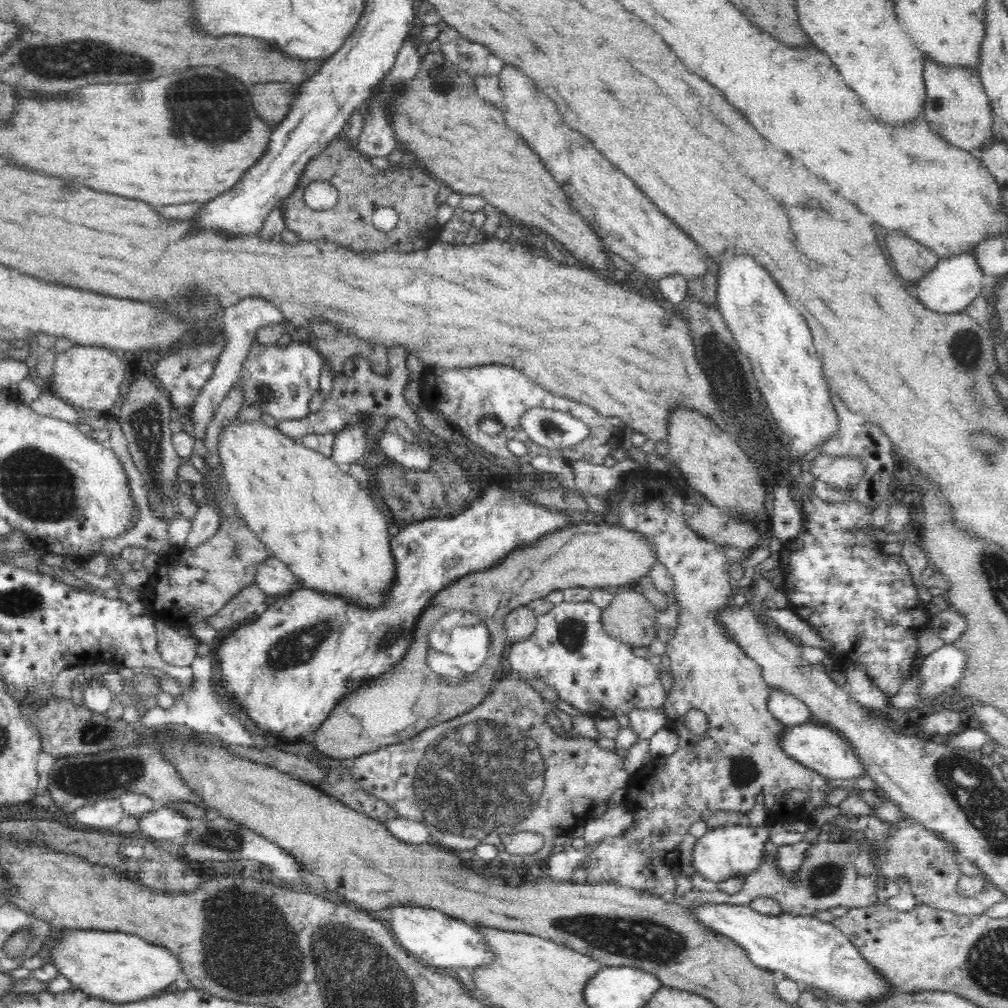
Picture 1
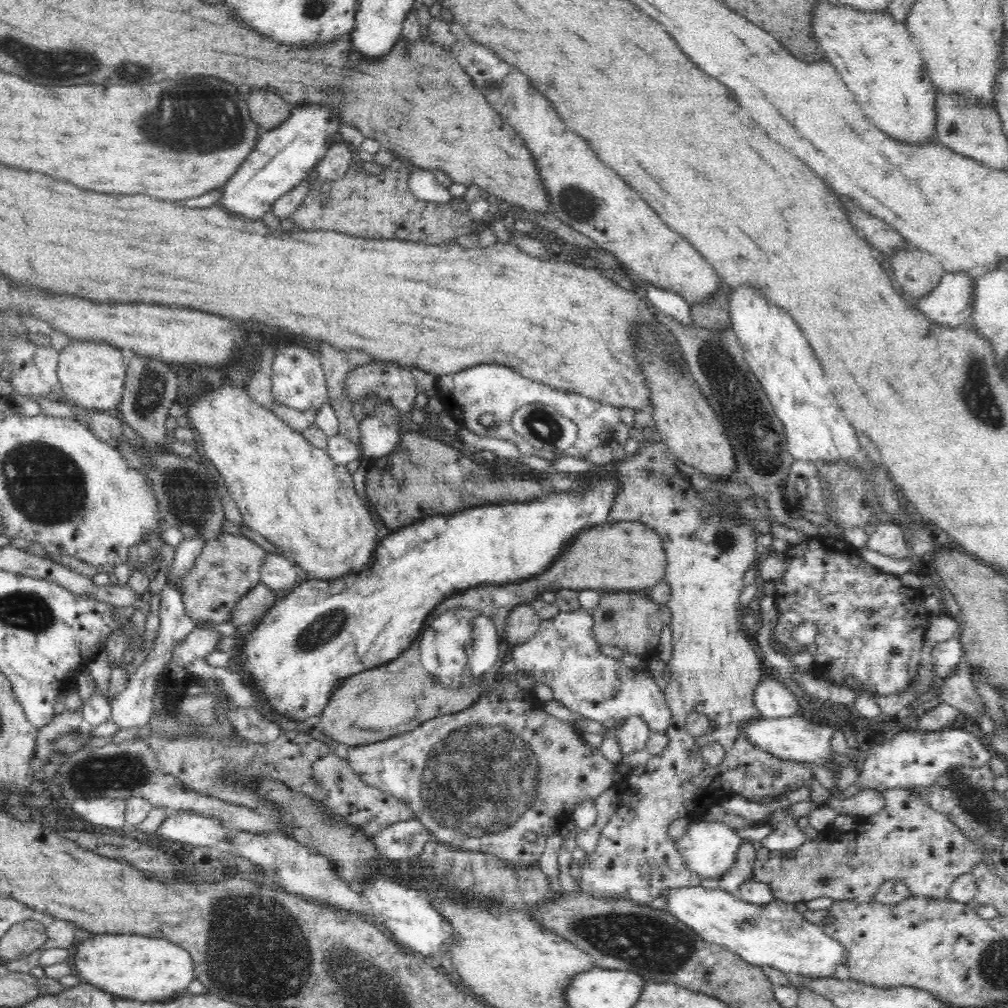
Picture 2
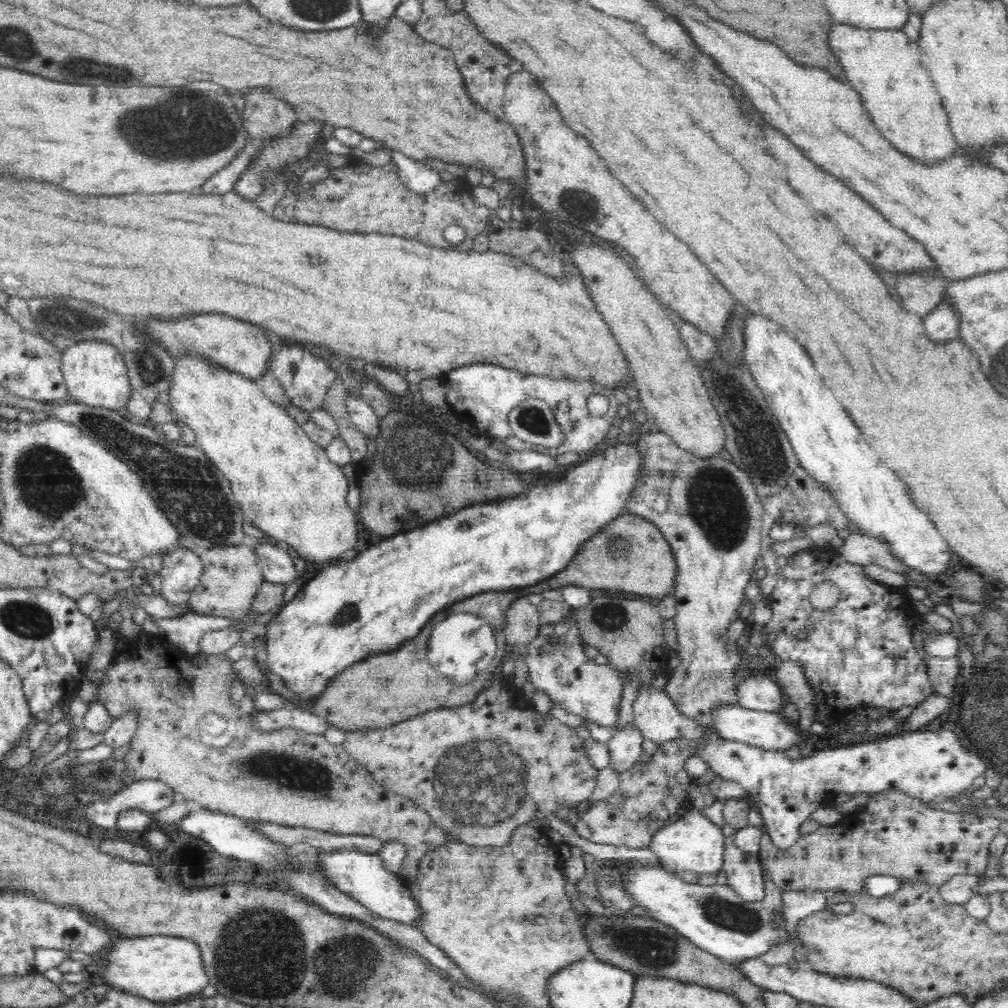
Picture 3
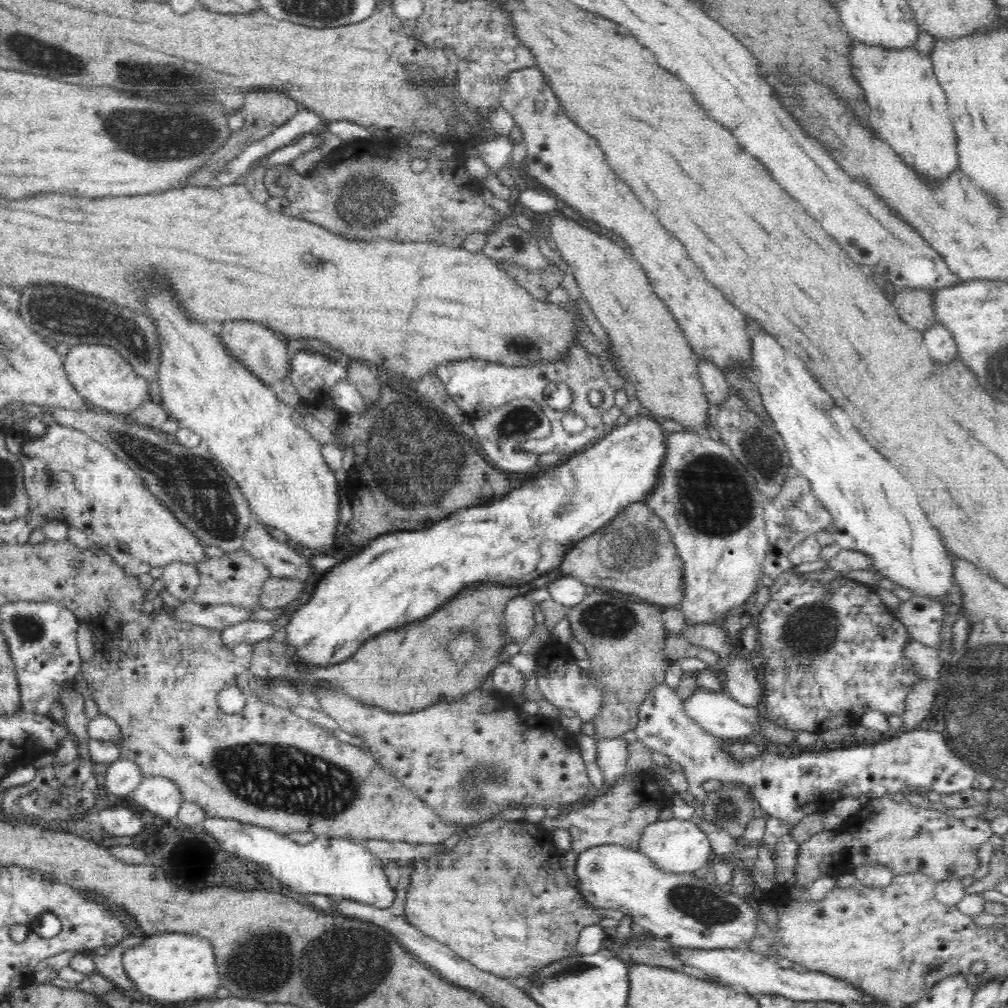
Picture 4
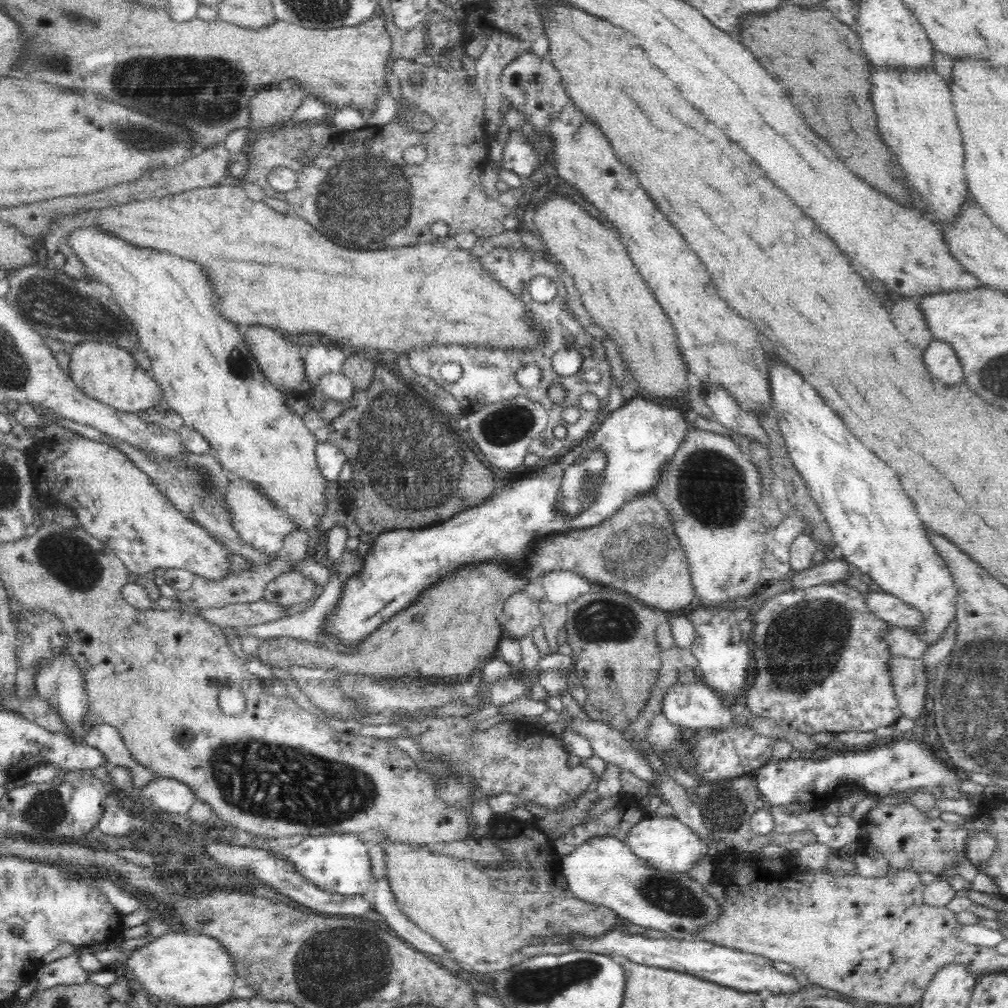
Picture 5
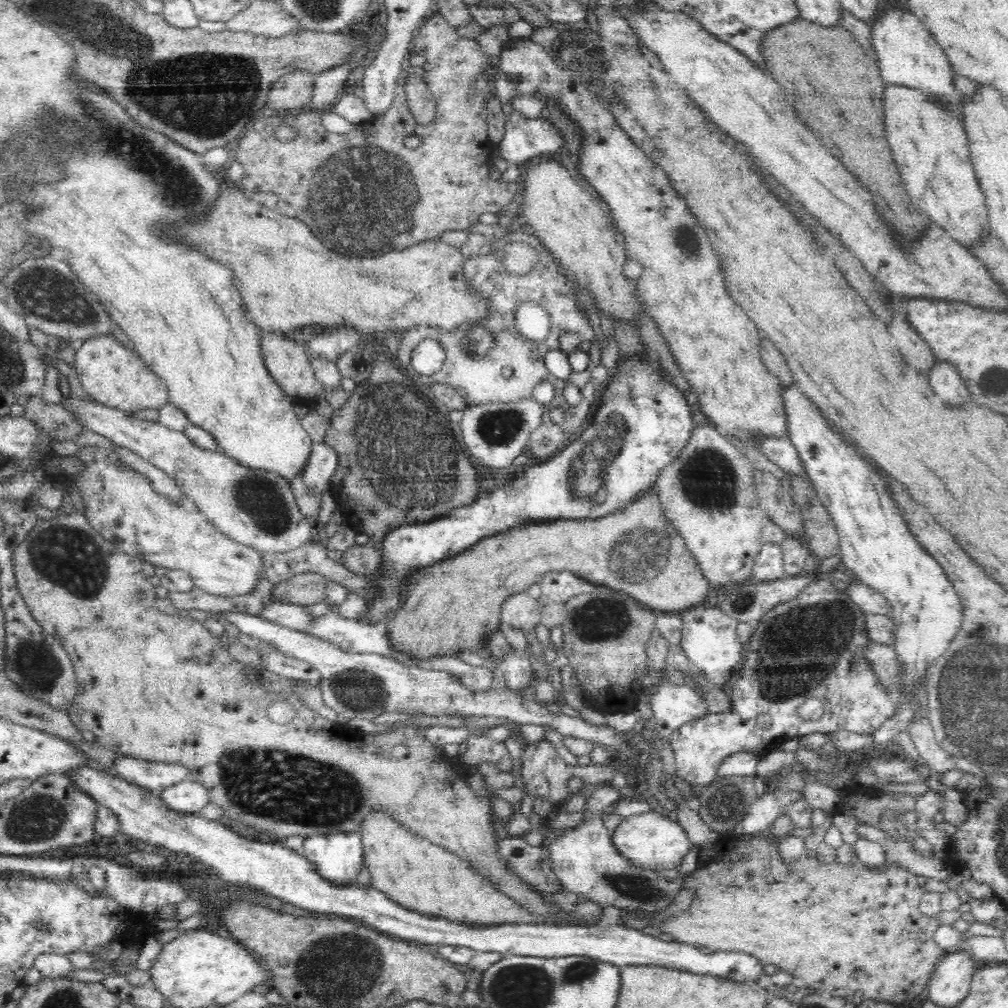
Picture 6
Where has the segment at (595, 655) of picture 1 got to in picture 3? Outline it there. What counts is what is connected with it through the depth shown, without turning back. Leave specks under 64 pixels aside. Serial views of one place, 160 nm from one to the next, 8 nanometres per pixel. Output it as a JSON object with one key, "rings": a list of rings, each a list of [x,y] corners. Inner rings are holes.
{"rings":[[[571,608],[568,616],[556,623],[543,623],[534,640],[519,647],[519,653],[523,655],[530,672],[529,681],[538,690],[544,690],[555,704],[560,705],[568,712],[577,714],[585,720],[596,722],[602,726],[614,727],[617,720],[618,704],[620,703],[624,680],[618,675],[618,671],[609,665],[597,664],[594,660],[584,655],[586,644],[581,640],[579,626],[575,619],[576,609]],[[648,686],[640,689],[636,700],[633,702],[633,713],[634,717],[631,725],[638,727],[644,738],[656,742],[658,746],[664,744],[664,742],[676,740],[676,738],[698,740],[698,738],[704,736],[704,727],[698,721],[680,713],[664,688],[658,687],[655,689]]]}

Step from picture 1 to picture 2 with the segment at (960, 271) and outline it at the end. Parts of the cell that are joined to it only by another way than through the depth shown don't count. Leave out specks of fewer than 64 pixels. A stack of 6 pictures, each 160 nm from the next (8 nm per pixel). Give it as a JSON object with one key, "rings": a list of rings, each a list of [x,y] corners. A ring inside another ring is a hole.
{"rings":[[[945,272],[938,286],[928,294],[918,298],[918,308],[936,324],[946,326],[946,329],[956,329],[970,320],[973,305],[973,290],[975,279],[966,272]]]}

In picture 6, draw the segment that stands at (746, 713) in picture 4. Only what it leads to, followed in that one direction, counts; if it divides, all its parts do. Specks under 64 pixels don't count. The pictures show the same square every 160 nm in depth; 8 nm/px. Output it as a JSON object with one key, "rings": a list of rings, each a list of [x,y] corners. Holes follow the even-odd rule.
{"rings":[[[664,683],[658,686],[648,702],[659,718],[655,725],[658,738],[668,738],[685,722],[706,716],[709,712],[704,701],[696,687]]]}

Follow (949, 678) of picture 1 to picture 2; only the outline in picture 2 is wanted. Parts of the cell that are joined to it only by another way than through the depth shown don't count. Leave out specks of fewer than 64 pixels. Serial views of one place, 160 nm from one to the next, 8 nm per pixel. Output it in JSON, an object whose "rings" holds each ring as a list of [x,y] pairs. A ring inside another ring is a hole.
{"rings":[[[958,636],[938,642],[931,650],[933,673],[942,679],[954,676],[958,670],[958,664],[964,660],[964,654]]]}

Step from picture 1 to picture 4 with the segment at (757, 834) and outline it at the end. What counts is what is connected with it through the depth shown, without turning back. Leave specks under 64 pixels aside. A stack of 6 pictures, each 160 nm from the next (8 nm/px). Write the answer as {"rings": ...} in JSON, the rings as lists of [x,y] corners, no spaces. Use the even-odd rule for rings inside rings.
{"rings":[[[659,820],[642,831],[639,848],[641,853],[650,857],[655,865],[664,872],[687,873],[705,867],[708,856],[713,852],[708,837],[694,825],[693,820]]]}

